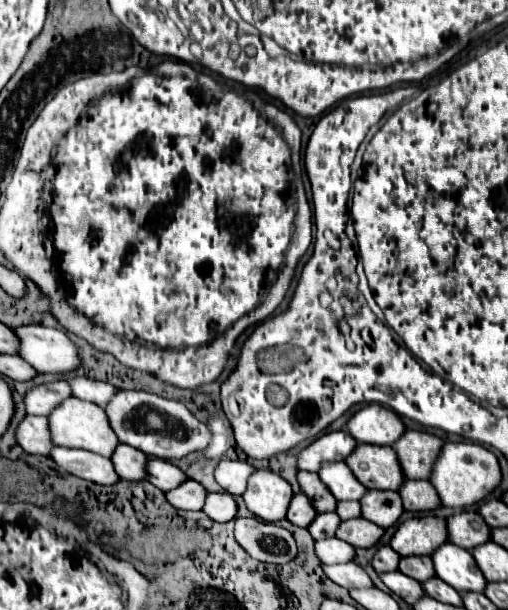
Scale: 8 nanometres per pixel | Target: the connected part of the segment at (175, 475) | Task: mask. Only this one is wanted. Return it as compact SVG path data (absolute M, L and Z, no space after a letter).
M151 458L147 462L147 476L145 476L145 480L151 482L153 486L161 488L163 492L179 486L179 482L185 482L183 472L177 466L173 466L171 462L161 460L161 458Z

